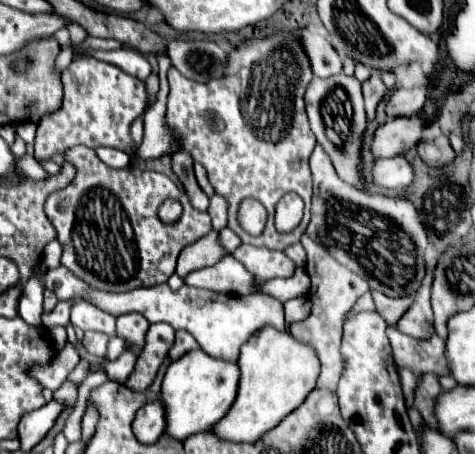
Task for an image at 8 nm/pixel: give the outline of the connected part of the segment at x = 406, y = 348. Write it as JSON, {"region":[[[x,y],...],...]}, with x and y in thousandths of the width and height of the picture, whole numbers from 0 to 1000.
{"region":[[[827,716],[815,725],[815,742],[827,764],[827,791],[840,817],[853,883],[857,892],[865,892],[878,826],[945,822],[941,795],[933,782],[937,751],[920,733],[912,733],[899,751],[882,751],[874,742],[857,742],[853,733],[840,733],[840,725]]]}

